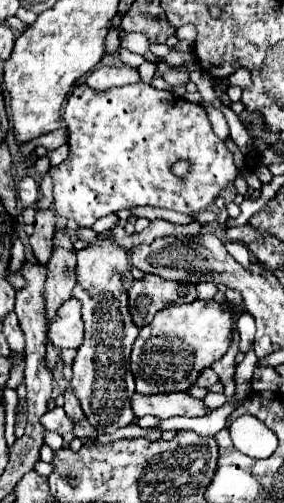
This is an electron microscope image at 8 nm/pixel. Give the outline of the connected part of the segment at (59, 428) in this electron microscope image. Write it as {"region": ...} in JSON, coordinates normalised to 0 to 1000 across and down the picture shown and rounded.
{"region":[[[194,809],[194,813],[165,817],[165,821],[137,833],[137,841],[144,841],[165,857],[194,857],[194,861],[208,861],[208,865],[243,861],[250,849],[257,849],[250,837],[243,837],[243,829],[229,825],[229,817],[222,817],[215,809]]]}

